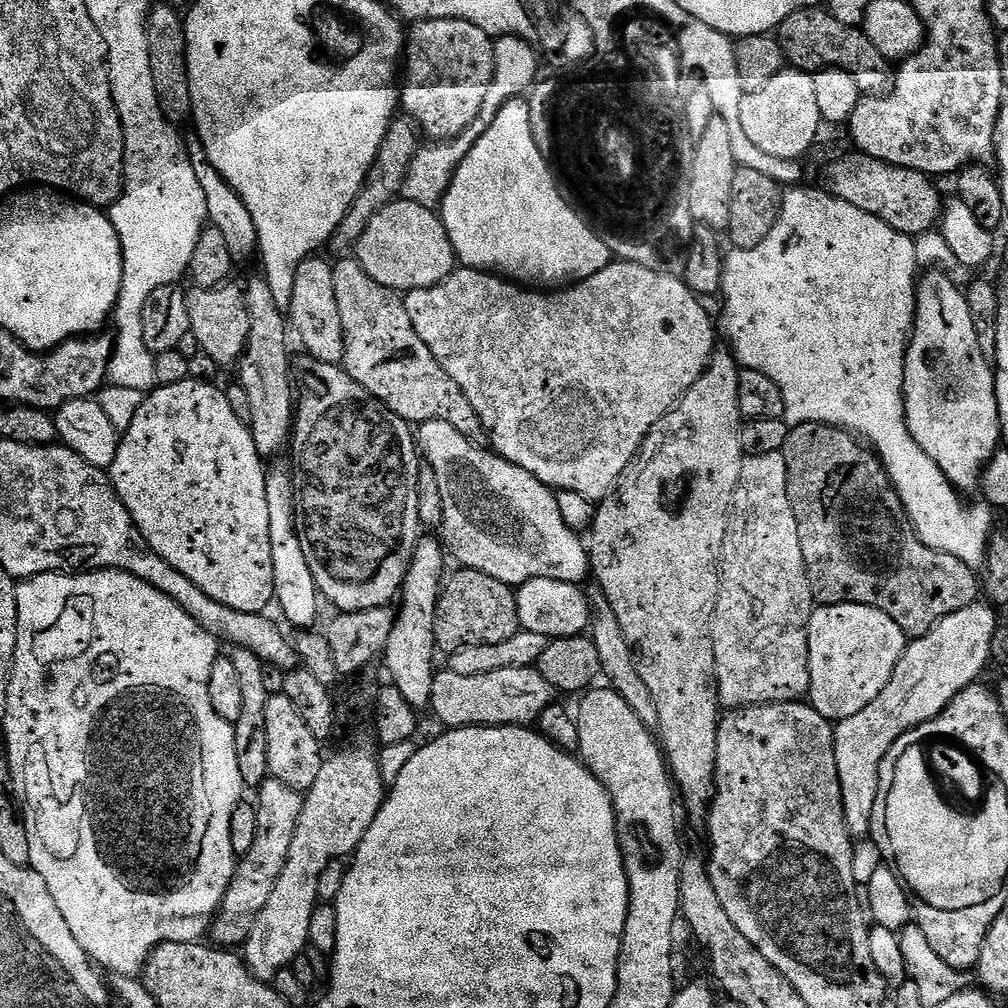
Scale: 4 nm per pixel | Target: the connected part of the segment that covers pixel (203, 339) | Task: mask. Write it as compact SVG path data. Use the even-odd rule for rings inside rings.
M229 282L218 288L193 287L191 291L187 293L190 326L194 338L198 338L200 351L210 354L221 370L228 370L231 364L232 367L239 365L250 338L250 314L245 289L241 285L239 288L236 282Z

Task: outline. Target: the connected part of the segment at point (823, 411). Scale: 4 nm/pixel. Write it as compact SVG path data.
M792 186L783 193L780 202L778 222L774 222L774 230L766 234L766 238L758 246L750 250L732 250L724 258L724 277L722 278L722 297L724 296L724 313L718 316L718 328L728 339L727 347L736 358L741 369L749 368L770 378L782 390L784 399L784 419L790 426L797 424L828 424L831 428L843 428L851 432L861 441L867 442L872 451L880 457L892 485L898 490L902 502L906 506L906 514L912 519L916 534L921 542L939 552L954 554L954 558L962 558L966 566L973 570L980 570L988 562L988 541L994 535L992 529L993 509L967 508L963 504L961 493L953 488L952 484L938 470L934 458L914 442L910 434L910 426L906 426L906 406L904 405L904 363L908 353L908 341L912 338L912 325L914 323L914 269L913 237L894 230L894 226L886 226L882 218L874 218L874 214L866 214L866 210L858 210L858 206L850 206L850 202L842 202L836 196L829 194L823 187L804 188L805 186Z

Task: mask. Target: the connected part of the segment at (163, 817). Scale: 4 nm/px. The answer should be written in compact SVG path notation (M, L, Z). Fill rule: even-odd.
M107 568L101 572L82 572L79 574L65 574L63 572L47 572L41 576L35 576L29 580L21 580L16 586L18 598L18 646L16 657L12 663L12 677L8 687L8 701L6 702L6 718L2 721L4 728L4 744L8 747L6 759L8 769L12 771L11 787L15 795L22 801L22 811L26 822L26 834L30 834L30 867L42 878L46 878L46 886L50 886L50 894L54 894L54 902L58 902L58 910L62 910L62 918L70 925L70 931L78 941L78 946L86 950L86 954L92 959L92 963L99 966L105 973L118 976L139 977L144 971L144 965L148 963L148 956L159 944L170 942L186 942L194 944L203 941L209 935L213 919L220 910L220 904L224 901L224 895L228 887L232 885L232 879L236 873L238 857L234 845L230 842L230 818L234 818L234 810L245 799L246 785L242 778L242 770L238 768L238 750L236 749L236 730L210 702L210 670L214 670L214 662L218 655L218 641L216 637L208 633L178 602L166 598L162 590L154 590L150 582L142 582L129 572L119 572L116 568Z

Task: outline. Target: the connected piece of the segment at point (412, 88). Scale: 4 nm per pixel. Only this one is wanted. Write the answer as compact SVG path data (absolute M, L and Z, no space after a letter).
M438 18L437 20L418 20L407 29L406 32L406 72L408 68L408 81L403 81L400 88L399 107L403 115L412 121L421 133L429 141L439 142L442 140L453 140L458 134L462 134L476 118L478 112L482 110L482 104L486 102L486 94L490 91L490 82L494 82L494 40L486 34L486 30L478 30L474 22L469 20L455 20L454 18Z

